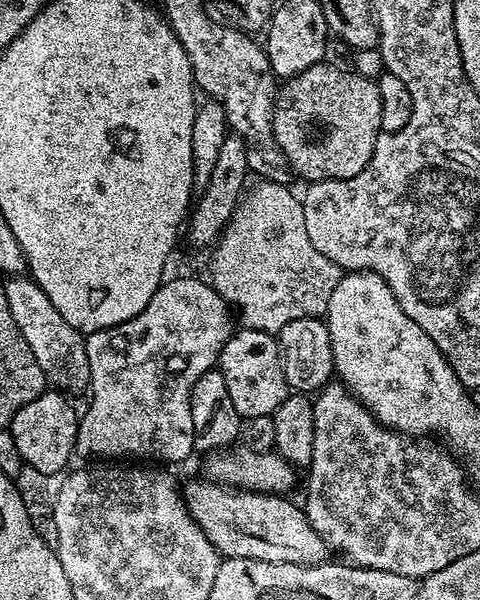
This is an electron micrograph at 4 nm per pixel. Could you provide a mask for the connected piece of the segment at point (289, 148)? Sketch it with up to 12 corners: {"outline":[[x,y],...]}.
{"outline":[[341,65],[274,99],[276,144],[307,183],[351,178],[382,133],[375,79]]}

